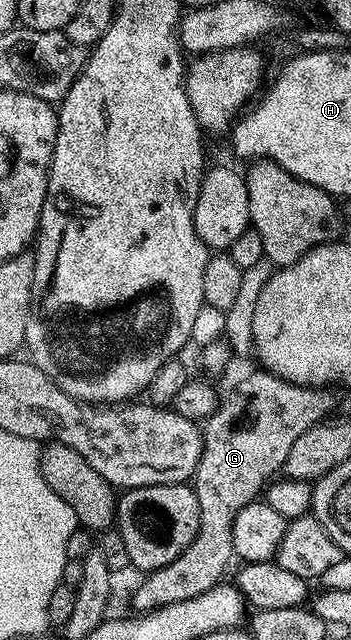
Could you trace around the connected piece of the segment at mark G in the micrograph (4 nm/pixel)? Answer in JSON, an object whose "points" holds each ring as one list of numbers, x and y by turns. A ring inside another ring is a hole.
{"points":[[263,369,249,374,226,393,202,430,202,455,193,478,199,508,197,535,173,563,144,576,147,578,135,589,136,610,181,603,181,599,201,595,224,580,223,572,233,561,233,523,237,515,282,470,297,439,326,418,335,403,328,393,321,387,289,384]]}

